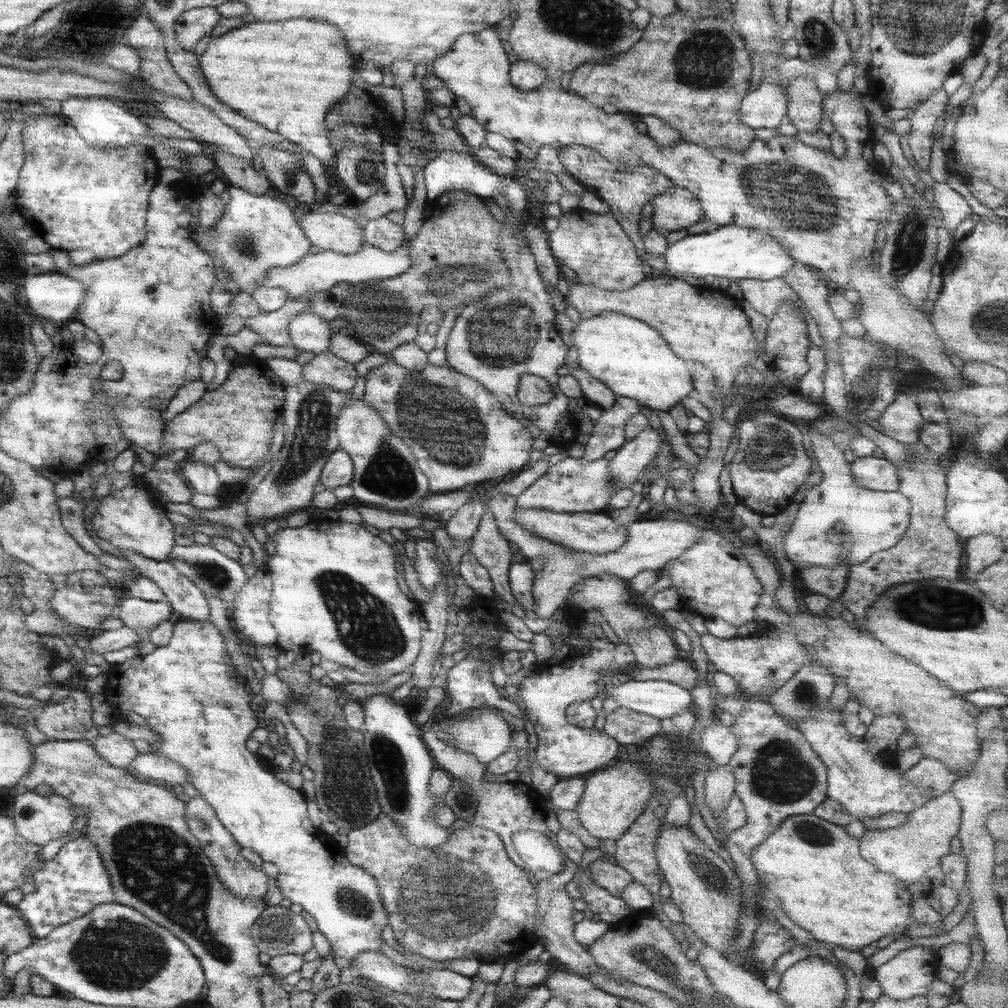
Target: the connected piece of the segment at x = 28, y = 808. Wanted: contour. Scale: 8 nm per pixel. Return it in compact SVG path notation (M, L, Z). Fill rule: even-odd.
M26 792L16 796L11 817L16 832L26 842L41 846L68 834L76 817L73 811L68 798Z

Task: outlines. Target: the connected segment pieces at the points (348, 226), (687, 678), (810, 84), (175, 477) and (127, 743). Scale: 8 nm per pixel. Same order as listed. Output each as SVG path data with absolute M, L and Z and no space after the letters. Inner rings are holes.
M312 209L298 222L311 244L322 251L354 254L365 243L362 226L340 213Z
M678 659L672 664L662 665L654 669L640 667L638 670L636 670L636 668L631 668L630 671L632 674L629 675L634 681L644 682L645 680L663 680L664 682L677 684L689 691L692 690L692 688L694 688L699 682L697 670L692 669L692 664L689 663L689 660Z
M798 76L787 82L787 117L798 131L817 132L821 126L823 96L812 76Z
M178 470L172 471L148 471L142 476L150 487L157 493L162 492L169 502L188 503L191 497L191 488L179 475Z
M118 733L98 736L92 740L96 752L104 757L112 766L128 769L132 761L139 755L133 740Z

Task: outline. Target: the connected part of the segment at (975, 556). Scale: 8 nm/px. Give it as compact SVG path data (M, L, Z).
M982 534L972 537L970 540L963 540L963 552L966 552L966 566L972 577L984 568L998 562L1005 553L1007 546L992 534Z

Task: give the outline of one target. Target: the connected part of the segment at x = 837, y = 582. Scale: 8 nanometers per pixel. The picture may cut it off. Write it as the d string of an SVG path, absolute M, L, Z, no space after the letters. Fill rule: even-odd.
M840 565L830 568L812 566L806 569L798 569L798 577L813 594L828 597L831 601L837 601L846 588L846 582L850 565Z

